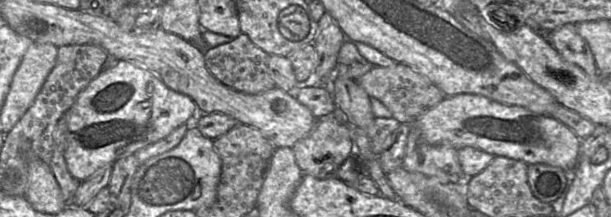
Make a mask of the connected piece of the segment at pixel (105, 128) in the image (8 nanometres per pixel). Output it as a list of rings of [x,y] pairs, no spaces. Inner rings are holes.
[[[120,60],[94,78],[66,112],[64,157],[70,174],[80,182],[117,160],[153,144],[185,124],[195,113],[195,102],[169,89],[153,72]]]

